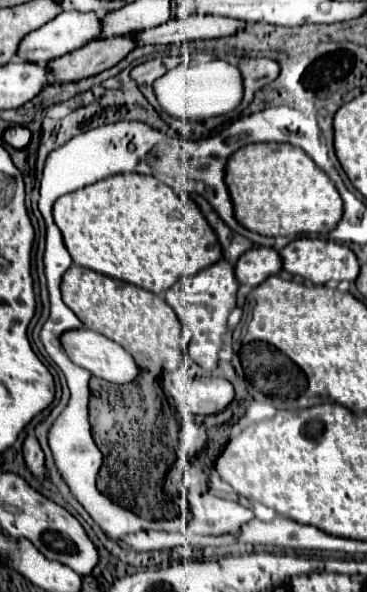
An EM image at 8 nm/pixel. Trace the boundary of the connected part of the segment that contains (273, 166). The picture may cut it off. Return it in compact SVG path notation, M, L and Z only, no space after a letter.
M285 143L245 145L229 157L225 173L235 217L249 231L267 237L329 233L343 217L343 201L337 187L299 147Z

